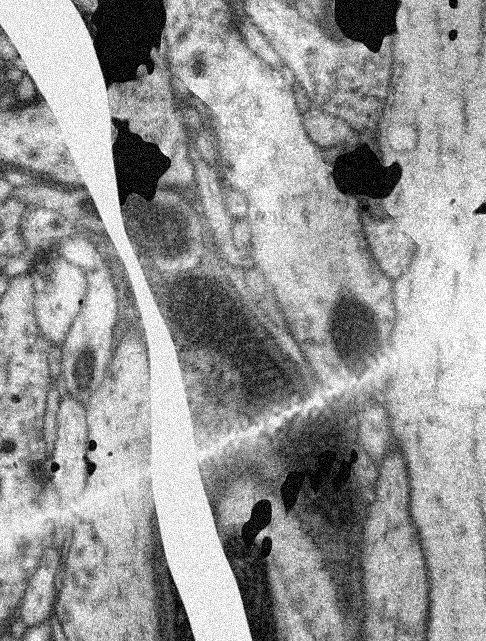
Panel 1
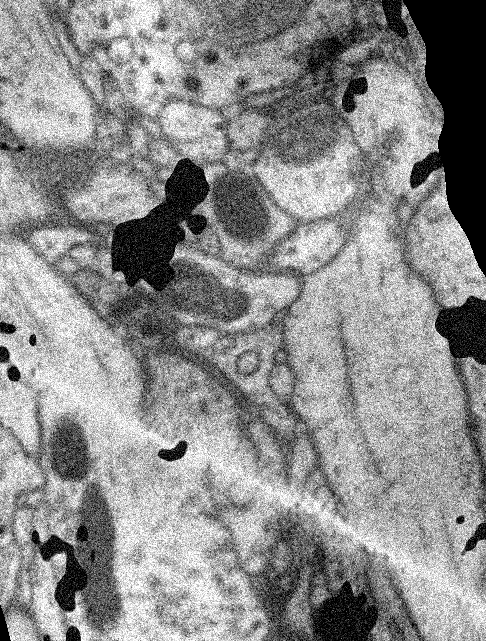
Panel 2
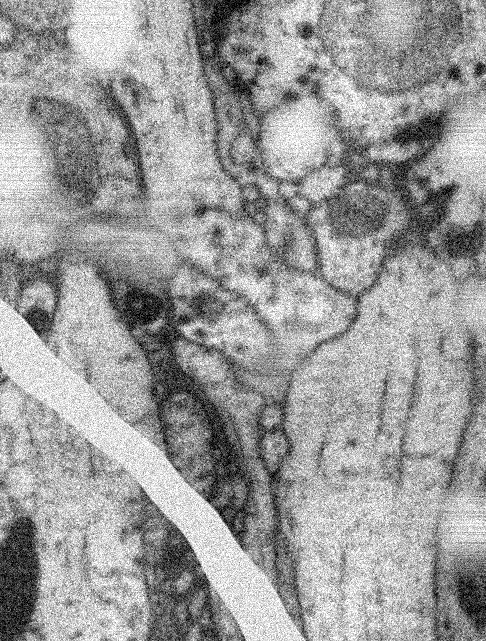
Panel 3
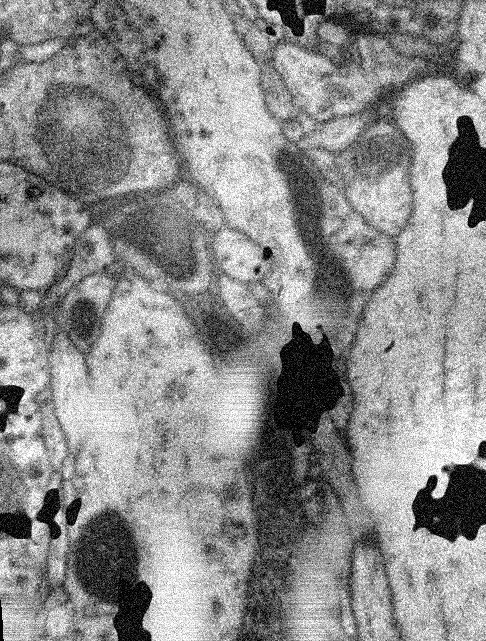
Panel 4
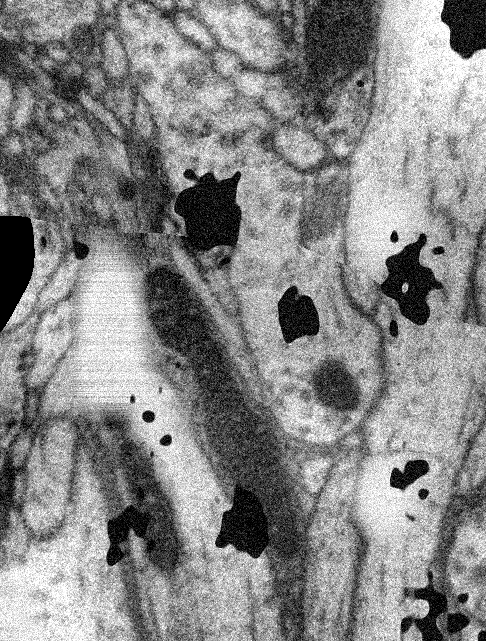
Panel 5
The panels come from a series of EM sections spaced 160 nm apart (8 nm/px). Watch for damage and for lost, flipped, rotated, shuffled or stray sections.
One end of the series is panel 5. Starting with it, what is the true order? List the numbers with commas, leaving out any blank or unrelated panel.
5, 1, 4, 3, 2

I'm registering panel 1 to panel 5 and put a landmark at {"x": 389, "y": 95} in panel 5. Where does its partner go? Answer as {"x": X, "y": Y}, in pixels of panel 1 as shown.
{"x": 405, "y": 68}

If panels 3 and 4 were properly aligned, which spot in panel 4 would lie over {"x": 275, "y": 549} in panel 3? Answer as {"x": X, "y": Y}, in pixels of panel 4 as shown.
{"x": 347, "y": 500}

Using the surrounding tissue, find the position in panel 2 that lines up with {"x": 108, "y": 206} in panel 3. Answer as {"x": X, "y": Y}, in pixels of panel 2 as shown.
{"x": 18, "y": 230}

